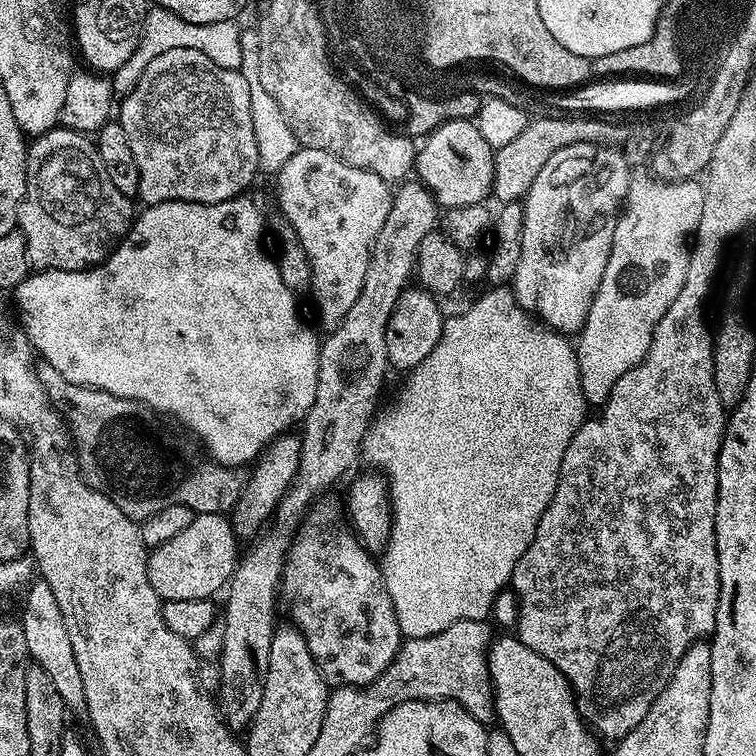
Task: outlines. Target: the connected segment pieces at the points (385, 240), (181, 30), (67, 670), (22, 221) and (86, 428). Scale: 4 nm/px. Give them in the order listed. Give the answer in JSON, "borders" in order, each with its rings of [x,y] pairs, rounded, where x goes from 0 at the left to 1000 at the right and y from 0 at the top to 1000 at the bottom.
{"borders":[[[[544,242],[529,246],[536,249],[522,250],[516,283],[505,304],[500,304],[500,315],[489,331],[484,373],[479,373],[474,399],[463,405],[450,430],[427,446],[421,474],[421,516],[415,521],[415,537],[410,537],[399,557],[402,571],[397,577],[397,615],[392,631],[370,660],[357,697],[345,702],[324,730],[321,726],[299,778],[302,795],[296,804],[294,799],[296,843],[288,869],[288,937],[296,956],[312,971],[321,970],[333,956],[349,922],[357,849],[368,829],[365,788],[368,794],[381,724],[386,721],[386,710],[407,681],[409,672],[433,652],[429,649],[438,640],[447,639],[464,622],[466,612],[476,603],[481,575],[495,554],[497,533],[508,513],[508,496],[516,492],[511,468],[511,431],[516,426],[516,415],[534,382],[541,380],[544,370],[540,369],[546,369],[550,333],[558,315],[579,302],[577,263],[560,243]]],[[[197,9],[188,34],[185,54],[183,61],[177,61],[177,71],[172,71],[172,77],[167,77],[167,82],[161,82],[161,87],[156,87],[156,93],[147,97],[149,123],[159,130],[169,127],[172,119],[183,114],[183,103],[193,98],[193,87],[198,87],[198,82],[204,82],[209,71],[220,71],[220,66],[231,63],[262,66],[262,71],[272,71],[272,77],[278,77],[283,87],[294,87],[299,93],[316,91],[320,82],[320,50],[317,49],[320,37],[315,33],[312,26],[258,32],[246,29],[246,24],[235,24],[235,19],[218,11]]],[[[48,765],[36,774],[32,786],[32,806],[24,811],[24,819],[34,839],[41,877],[56,881],[56,886],[61,886],[61,892],[71,899],[71,909],[77,918],[82,918],[82,929],[91,943],[110,943],[108,892],[103,892],[103,876],[98,876],[98,854],[93,854],[93,839],[87,839],[87,823],[82,817],[82,806],[71,791],[71,780],[66,780],[58,767]]],[[[75,167],[57,175],[37,190],[37,234],[34,257],[26,269],[24,302],[33,312],[37,347],[48,357],[108,357],[136,349],[140,340],[159,324],[175,300],[176,266],[155,251],[130,209],[126,189],[110,175]]],[[[54,480],[50,487],[53,504],[74,544],[83,550],[98,583],[98,597],[103,607],[107,628],[120,646],[138,652],[175,688],[189,690],[198,680],[220,675],[220,669],[246,669],[255,680],[267,677],[306,679],[315,664],[320,644],[319,631],[312,631],[313,620],[300,619],[287,608],[276,606],[269,591],[253,575],[242,570],[228,573],[218,557],[196,536],[146,521],[119,511],[93,505],[83,495],[77,495],[71,484]]]]}

